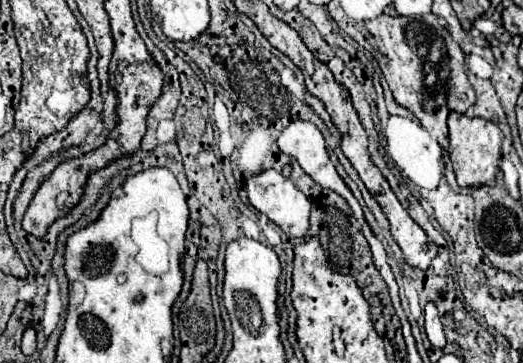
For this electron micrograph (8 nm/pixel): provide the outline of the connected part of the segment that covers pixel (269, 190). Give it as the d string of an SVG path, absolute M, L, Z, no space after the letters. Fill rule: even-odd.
M265 170L257 176L251 176L247 180L247 194L251 200L251 206L255 206L261 214L265 214L271 222L275 222L285 234L303 238L309 230L309 214L311 214L311 202L307 196L281 172L277 170Z

